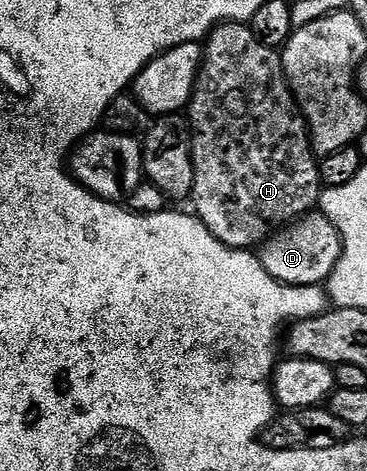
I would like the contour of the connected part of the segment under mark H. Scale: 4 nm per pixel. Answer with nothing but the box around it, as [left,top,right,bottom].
[187,23,321,249]

